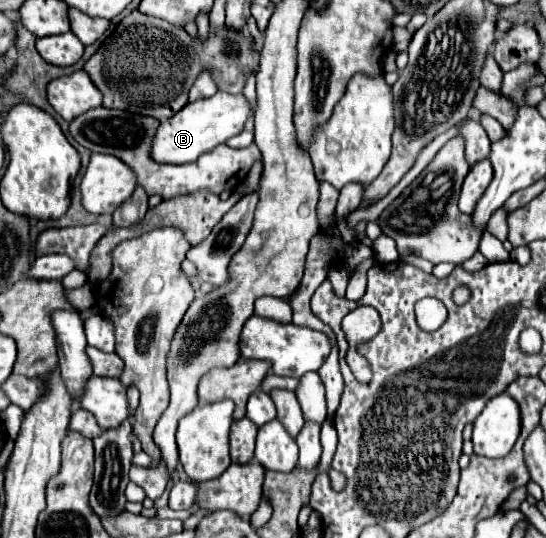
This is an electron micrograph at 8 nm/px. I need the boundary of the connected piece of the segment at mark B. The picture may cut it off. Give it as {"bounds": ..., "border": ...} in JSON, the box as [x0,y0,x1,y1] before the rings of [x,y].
{"bounds":[151,92,251,164],"border":[[[217,92],[211,98],[189,102],[183,110],[179,110],[169,120],[161,122],[155,142],[151,148],[151,156],[163,164],[183,164],[195,162],[201,154],[211,152],[215,146],[225,144],[231,136],[237,136],[245,130],[245,122],[251,118],[251,104],[243,94],[227,94]]]}

